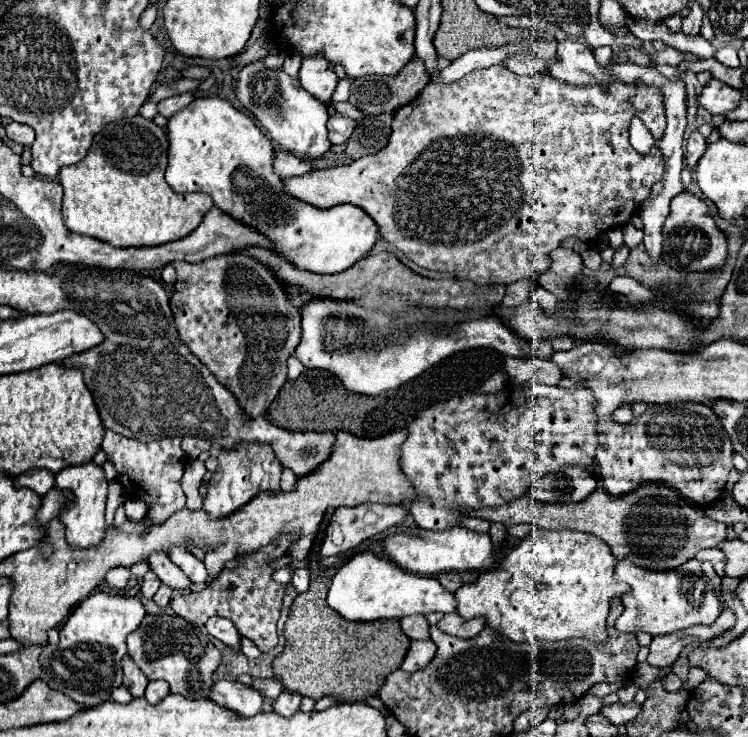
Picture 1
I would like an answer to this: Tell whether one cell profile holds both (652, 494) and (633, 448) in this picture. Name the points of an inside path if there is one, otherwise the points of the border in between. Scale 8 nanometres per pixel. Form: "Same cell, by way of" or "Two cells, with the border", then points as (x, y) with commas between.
Two cells, with the border (610, 494), (618, 499), (620, 496), (633, 492), (636, 488), (643, 485), (659, 484), (670, 487), (683, 497)

